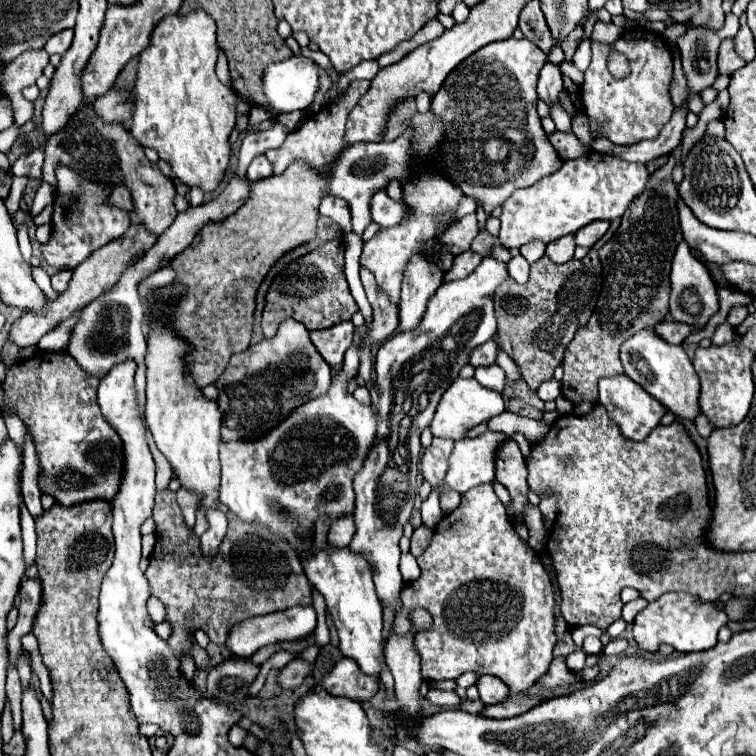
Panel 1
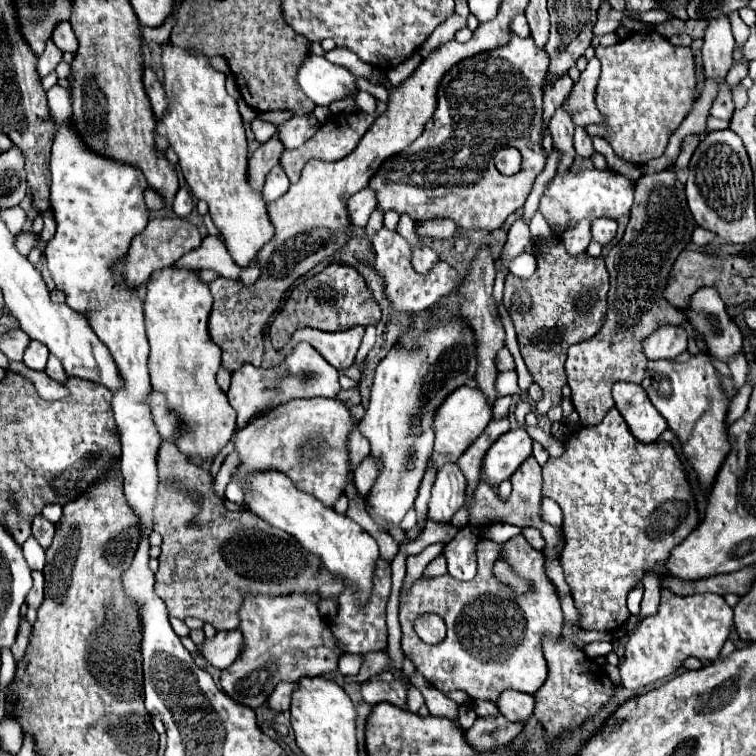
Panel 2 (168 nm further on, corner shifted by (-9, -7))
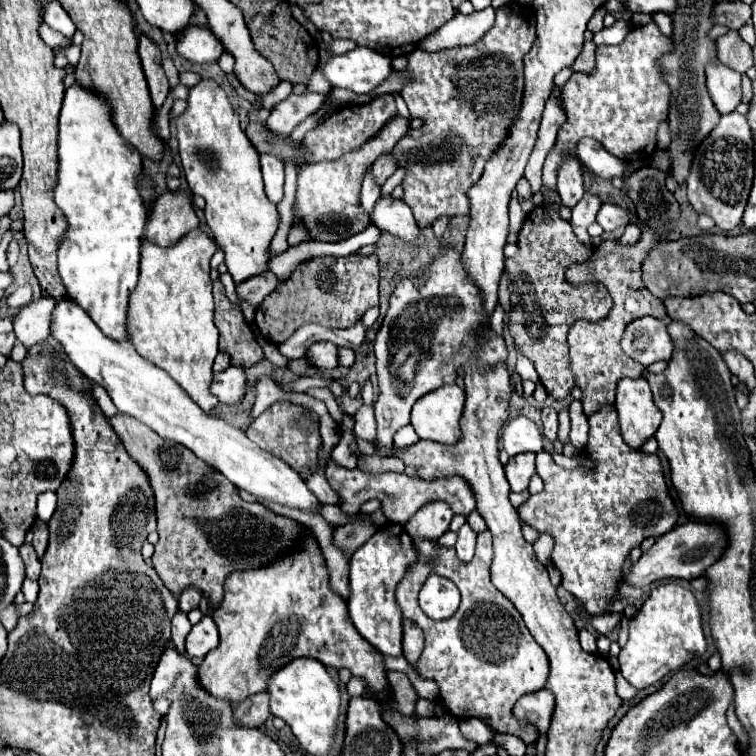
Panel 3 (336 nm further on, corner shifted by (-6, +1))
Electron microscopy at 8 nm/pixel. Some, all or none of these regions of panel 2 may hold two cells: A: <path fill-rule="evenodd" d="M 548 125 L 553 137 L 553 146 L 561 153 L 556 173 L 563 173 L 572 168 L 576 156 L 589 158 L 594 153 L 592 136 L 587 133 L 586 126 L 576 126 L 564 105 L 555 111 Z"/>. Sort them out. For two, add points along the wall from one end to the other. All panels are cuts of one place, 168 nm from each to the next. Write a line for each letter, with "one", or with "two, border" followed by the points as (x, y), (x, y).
A: two, border (575, 125), (572, 132), (572, 143), (576, 155)

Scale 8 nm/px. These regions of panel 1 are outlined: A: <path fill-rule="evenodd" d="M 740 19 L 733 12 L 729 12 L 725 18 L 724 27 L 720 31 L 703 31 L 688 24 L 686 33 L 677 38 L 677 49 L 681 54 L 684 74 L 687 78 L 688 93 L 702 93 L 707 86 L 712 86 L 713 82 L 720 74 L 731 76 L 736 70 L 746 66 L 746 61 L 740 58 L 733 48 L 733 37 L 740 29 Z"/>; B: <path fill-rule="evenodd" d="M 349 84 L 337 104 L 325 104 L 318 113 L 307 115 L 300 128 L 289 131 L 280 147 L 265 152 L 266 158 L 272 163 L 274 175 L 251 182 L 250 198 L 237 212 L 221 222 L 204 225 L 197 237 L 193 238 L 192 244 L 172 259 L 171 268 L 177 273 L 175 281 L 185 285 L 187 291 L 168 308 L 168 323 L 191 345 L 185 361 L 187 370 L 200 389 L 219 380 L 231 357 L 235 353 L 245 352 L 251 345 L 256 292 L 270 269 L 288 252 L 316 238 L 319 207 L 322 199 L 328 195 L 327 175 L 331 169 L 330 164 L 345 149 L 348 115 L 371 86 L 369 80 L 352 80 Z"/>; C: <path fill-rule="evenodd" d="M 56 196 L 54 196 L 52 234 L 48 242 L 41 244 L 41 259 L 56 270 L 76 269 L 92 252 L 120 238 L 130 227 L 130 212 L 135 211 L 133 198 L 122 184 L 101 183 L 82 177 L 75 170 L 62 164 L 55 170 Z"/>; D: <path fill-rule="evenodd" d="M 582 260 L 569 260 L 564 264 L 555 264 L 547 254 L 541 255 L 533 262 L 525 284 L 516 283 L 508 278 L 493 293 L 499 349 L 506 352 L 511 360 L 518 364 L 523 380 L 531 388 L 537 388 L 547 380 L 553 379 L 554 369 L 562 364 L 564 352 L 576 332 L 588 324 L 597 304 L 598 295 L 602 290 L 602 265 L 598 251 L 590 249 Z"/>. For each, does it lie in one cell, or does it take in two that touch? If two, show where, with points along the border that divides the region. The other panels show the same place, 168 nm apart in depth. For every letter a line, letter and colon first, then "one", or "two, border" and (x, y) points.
A: two, border (732, 39), (725, 38), (719, 44), (716, 59), (717, 71), (719, 73)
B: two, border (329, 164), (314, 166), (299, 158), (281, 173), (274, 175)
C: two, border (112, 187), (107, 196), (107, 201), (129, 212)
D: one

